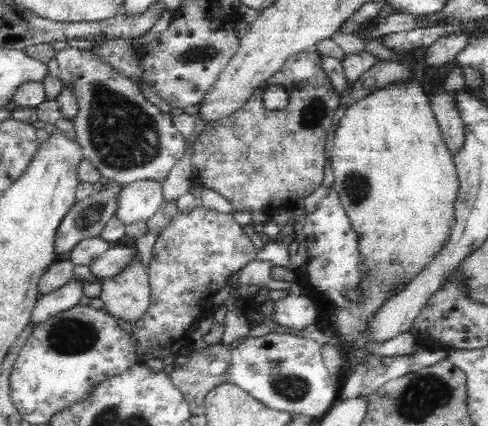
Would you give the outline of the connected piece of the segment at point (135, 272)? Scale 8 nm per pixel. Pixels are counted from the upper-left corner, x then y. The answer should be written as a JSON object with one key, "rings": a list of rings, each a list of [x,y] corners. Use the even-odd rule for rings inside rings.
{"rings":[[[132,251],[130,263],[120,271],[120,275],[112,275],[102,281],[102,295],[90,299],[92,309],[100,309],[110,313],[116,319],[124,319],[132,323],[134,319],[142,319],[146,309],[150,307],[150,277],[148,269],[142,265],[138,251]]]}

